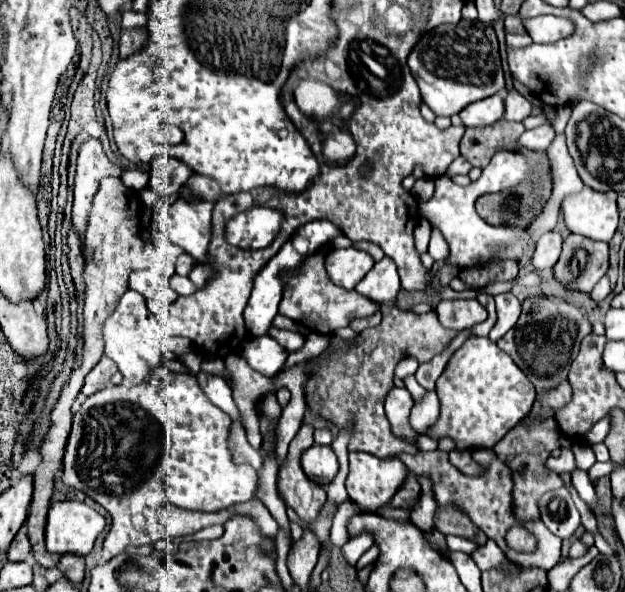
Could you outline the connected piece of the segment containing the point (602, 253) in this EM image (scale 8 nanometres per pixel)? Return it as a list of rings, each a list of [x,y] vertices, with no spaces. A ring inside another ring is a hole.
[[[569,234],[563,242],[563,252],[553,266],[553,276],[559,284],[583,294],[591,294],[593,286],[609,270],[609,246],[607,242],[595,242]],[[577,252],[585,252],[585,262],[577,260]]]

